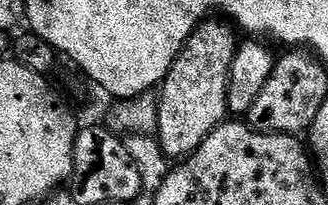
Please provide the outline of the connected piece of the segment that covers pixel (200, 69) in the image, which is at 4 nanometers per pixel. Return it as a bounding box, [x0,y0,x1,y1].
[155,16,239,160]

